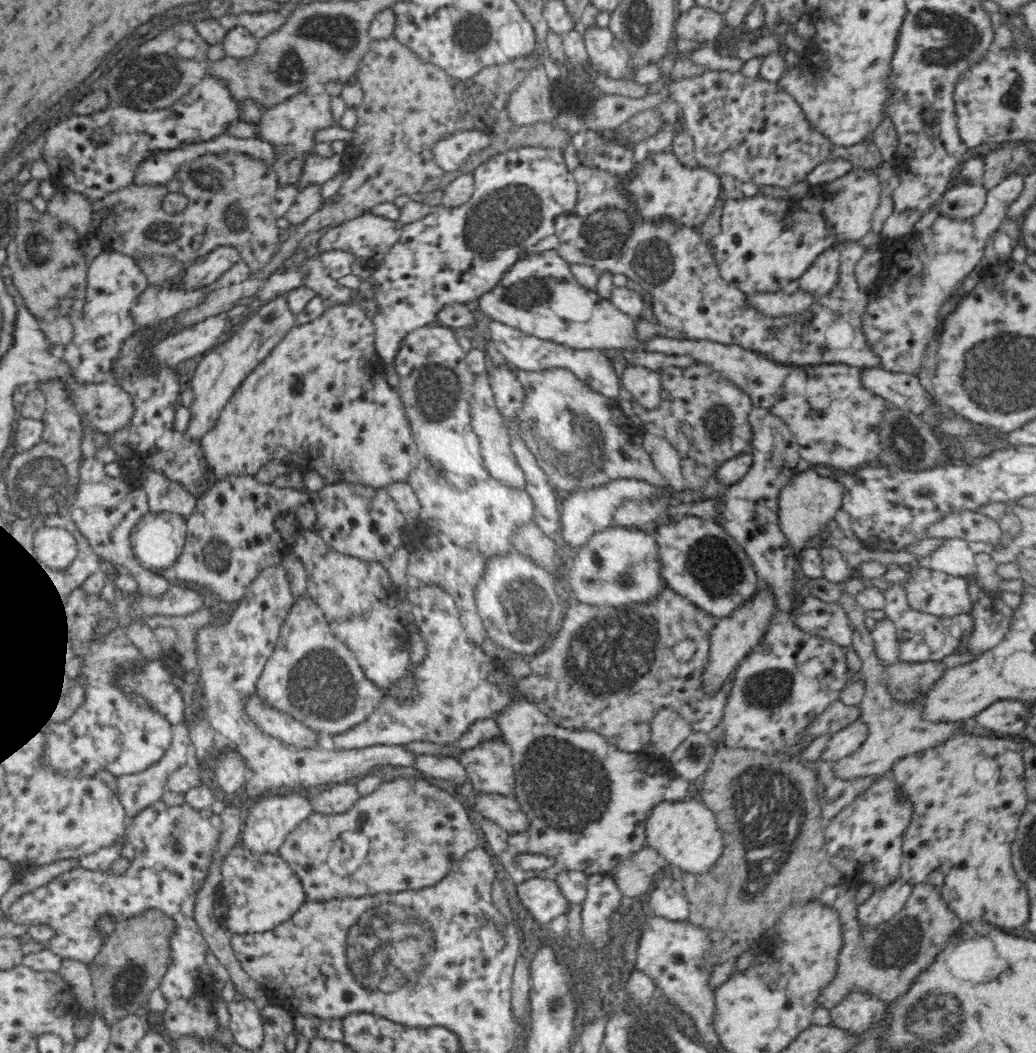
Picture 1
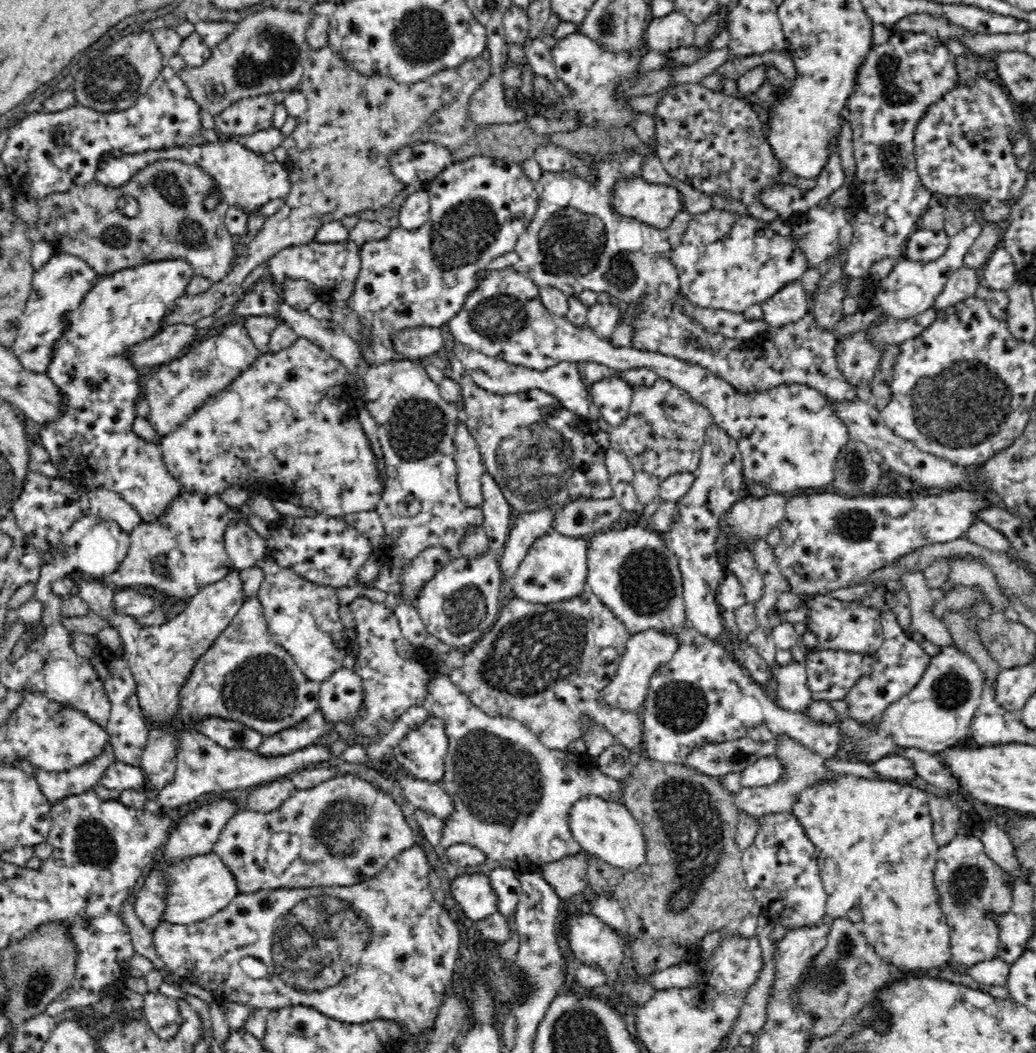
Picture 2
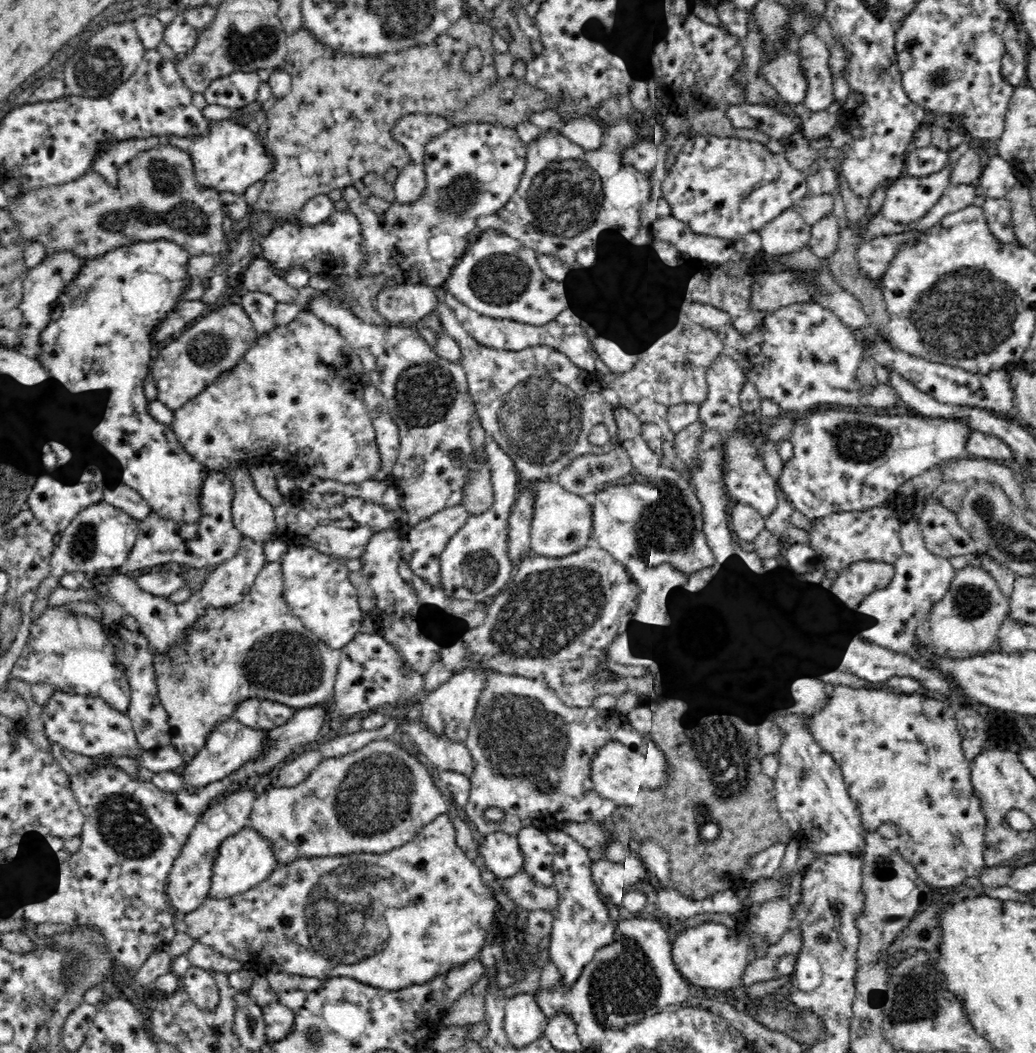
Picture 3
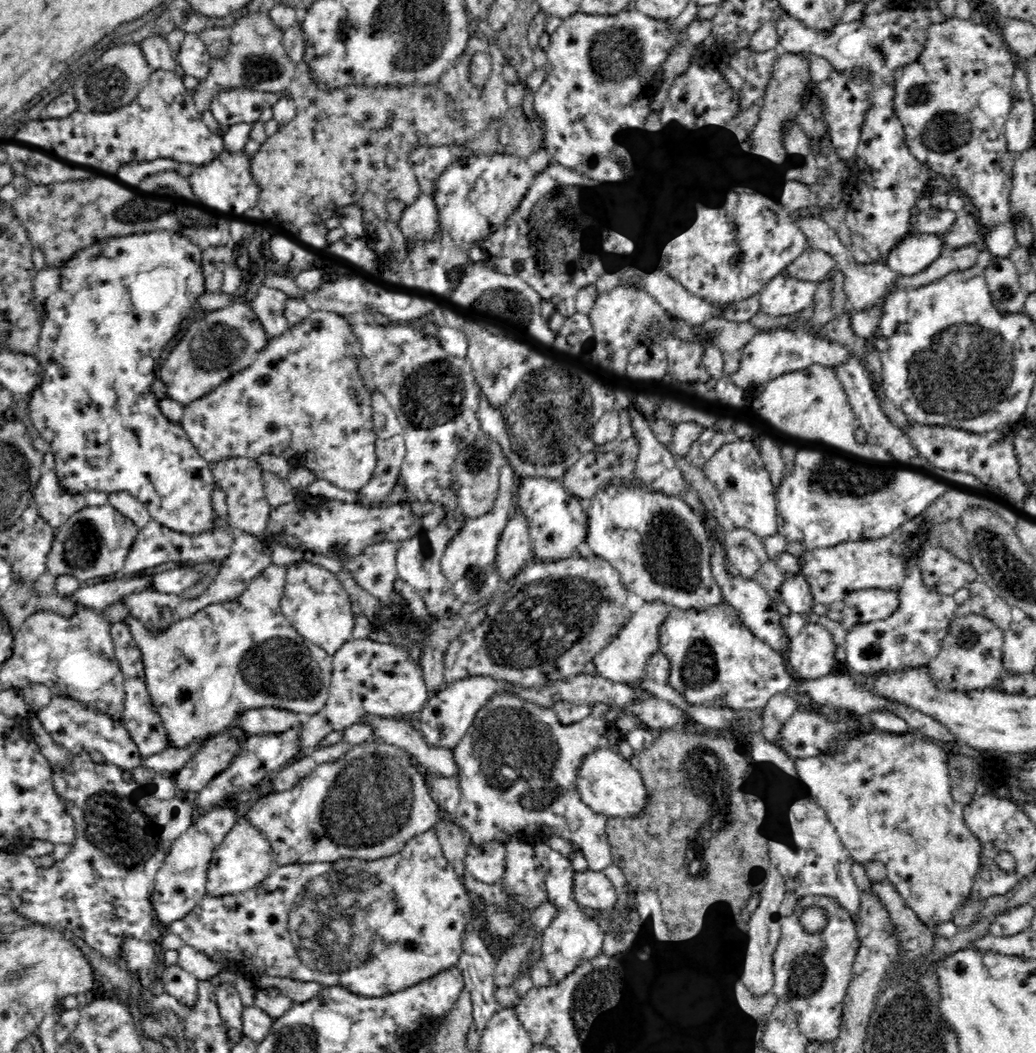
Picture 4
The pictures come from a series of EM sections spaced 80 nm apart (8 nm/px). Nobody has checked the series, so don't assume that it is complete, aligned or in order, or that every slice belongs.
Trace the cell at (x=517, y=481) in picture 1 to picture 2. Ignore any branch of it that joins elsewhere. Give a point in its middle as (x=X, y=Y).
(x=470, y=464)

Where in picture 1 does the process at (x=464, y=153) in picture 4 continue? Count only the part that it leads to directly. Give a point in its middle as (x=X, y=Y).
(x=450, y=152)

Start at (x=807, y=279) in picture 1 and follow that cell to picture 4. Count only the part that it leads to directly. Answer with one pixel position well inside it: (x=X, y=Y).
(x=783, y=296)

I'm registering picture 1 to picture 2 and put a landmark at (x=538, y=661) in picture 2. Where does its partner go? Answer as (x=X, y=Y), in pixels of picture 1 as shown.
(x=612, y=663)

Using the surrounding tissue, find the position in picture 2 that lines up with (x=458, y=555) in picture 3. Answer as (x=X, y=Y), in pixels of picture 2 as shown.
(x=445, y=590)

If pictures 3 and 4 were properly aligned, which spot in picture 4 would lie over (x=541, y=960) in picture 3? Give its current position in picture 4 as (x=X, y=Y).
(x=526, y=975)

